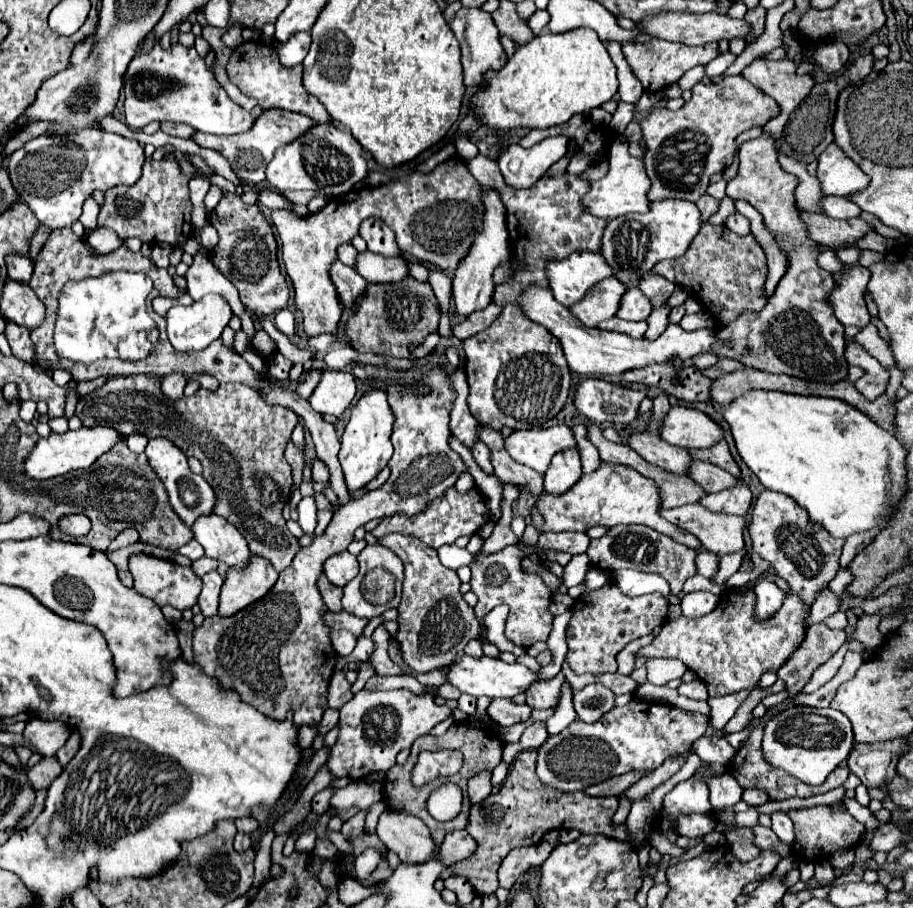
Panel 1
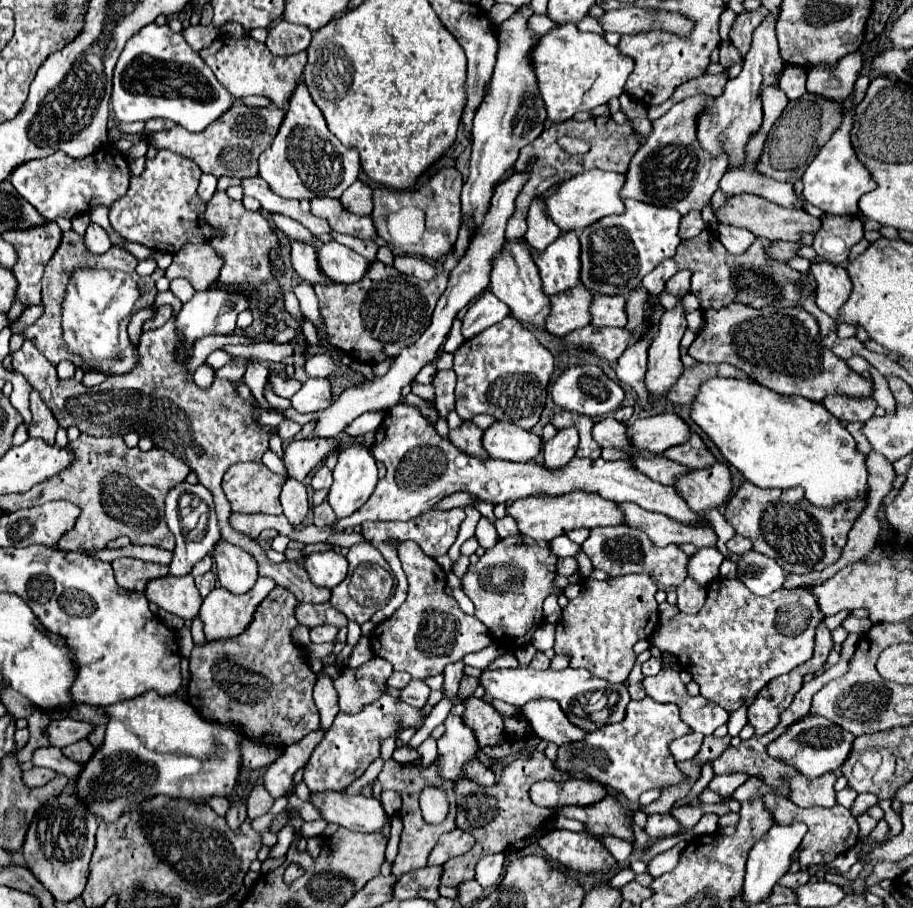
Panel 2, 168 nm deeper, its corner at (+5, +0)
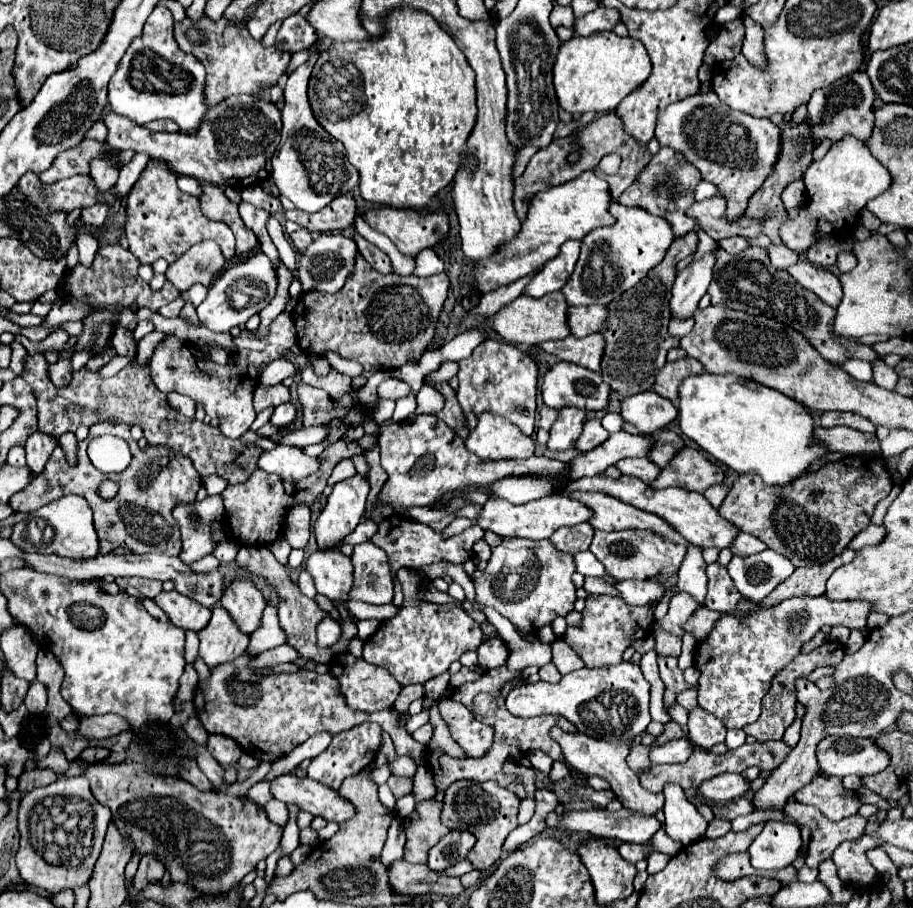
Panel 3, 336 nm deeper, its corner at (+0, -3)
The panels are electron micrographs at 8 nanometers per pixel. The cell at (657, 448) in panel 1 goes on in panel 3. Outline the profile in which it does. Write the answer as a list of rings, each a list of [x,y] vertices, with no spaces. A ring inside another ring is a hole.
[[[591,418],[583,424],[583,432],[579,436],[579,440],[575,442],[575,450],[579,452],[589,452],[591,448],[599,446],[601,442],[607,440],[607,430],[601,426],[601,422],[597,418]]]

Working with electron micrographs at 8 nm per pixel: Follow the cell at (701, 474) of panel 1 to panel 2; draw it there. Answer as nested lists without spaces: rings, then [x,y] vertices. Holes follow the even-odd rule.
[[[664,455],[654,459],[634,459],[634,467],[646,477],[650,477],[652,481],[658,481],[662,485],[672,485],[672,487],[674,487],[674,481],[682,477],[682,473],[690,473],[690,467],[678,465],[666,459]]]

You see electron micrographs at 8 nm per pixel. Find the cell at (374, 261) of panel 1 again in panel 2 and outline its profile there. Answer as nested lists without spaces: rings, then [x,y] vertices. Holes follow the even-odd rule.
[[[336,241],[318,249],[318,261],[324,275],[336,283],[358,283],[372,265],[372,261]]]

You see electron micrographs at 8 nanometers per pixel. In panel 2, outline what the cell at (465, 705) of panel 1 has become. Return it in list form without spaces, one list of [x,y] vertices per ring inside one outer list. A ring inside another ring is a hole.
[[[382,693],[380,699],[376,699],[370,705],[364,705],[362,711],[356,715],[340,711],[332,727],[326,731],[322,743],[314,749],[310,757],[303,775],[304,783],[313,792],[342,791],[354,779],[358,779],[372,761],[380,757],[380,747],[384,739],[398,735],[408,727],[420,729],[424,719],[426,715],[422,713],[422,709],[412,707],[402,699],[392,697],[390,693]]]

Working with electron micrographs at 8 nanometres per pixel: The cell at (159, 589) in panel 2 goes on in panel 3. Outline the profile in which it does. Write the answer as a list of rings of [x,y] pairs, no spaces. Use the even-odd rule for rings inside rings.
[[[161,592],[155,596],[155,604],[169,616],[169,620],[183,630],[193,630],[199,632],[209,620],[211,620],[211,610],[197,604],[195,600],[181,596],[179,592]]]

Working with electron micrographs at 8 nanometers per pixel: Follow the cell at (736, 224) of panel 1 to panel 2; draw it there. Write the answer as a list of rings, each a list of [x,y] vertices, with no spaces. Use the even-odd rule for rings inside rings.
[[[718,225],[716,227],[716,235],[718,235],[718,241],[734,255],[738,253],[744,253],[746,247],[752,245],[752,241],[756,239],[754,233],[750,233],[748,229],[742,229],[742,227],[736,227],[736,225]]]

